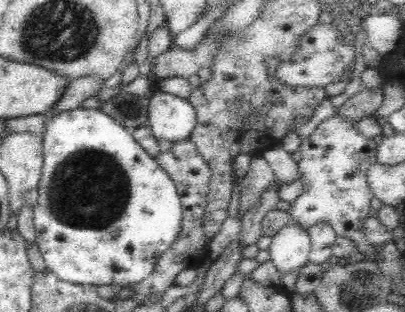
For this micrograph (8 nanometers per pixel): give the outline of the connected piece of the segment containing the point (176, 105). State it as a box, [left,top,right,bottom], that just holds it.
[148,90,197,142]

